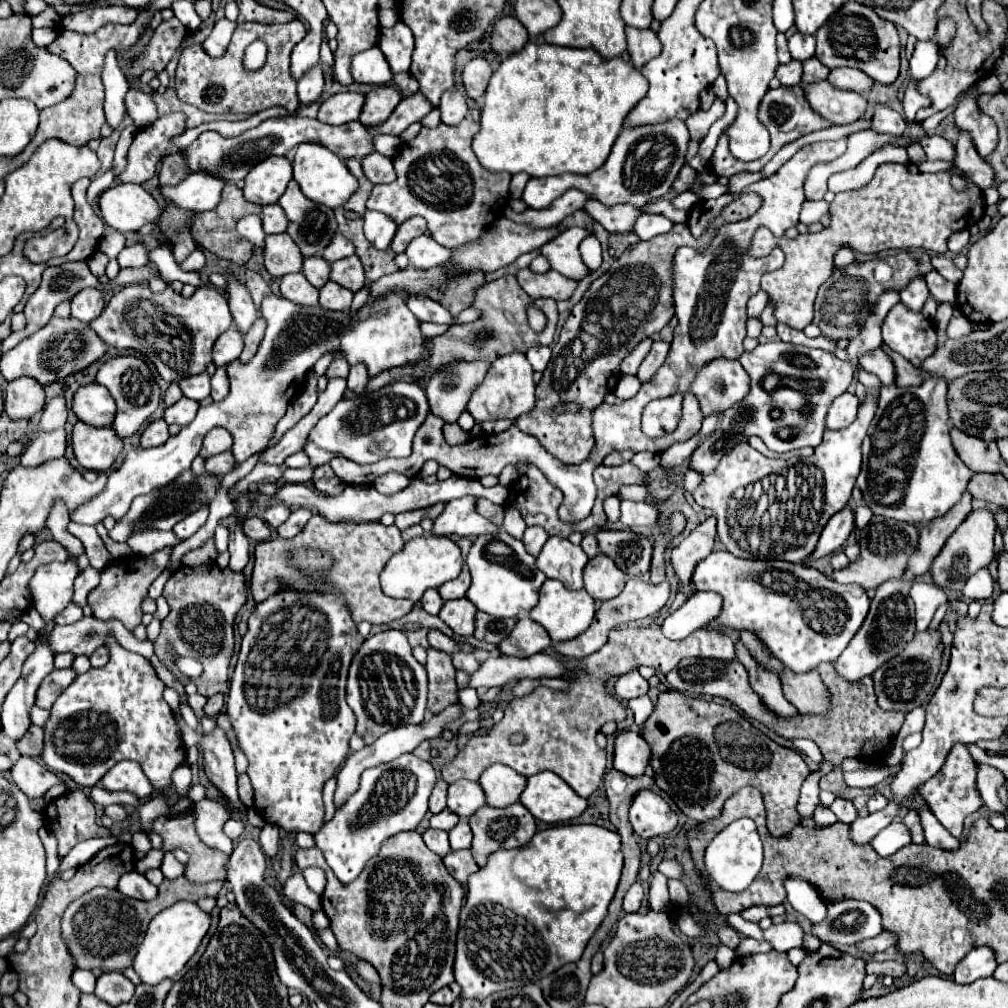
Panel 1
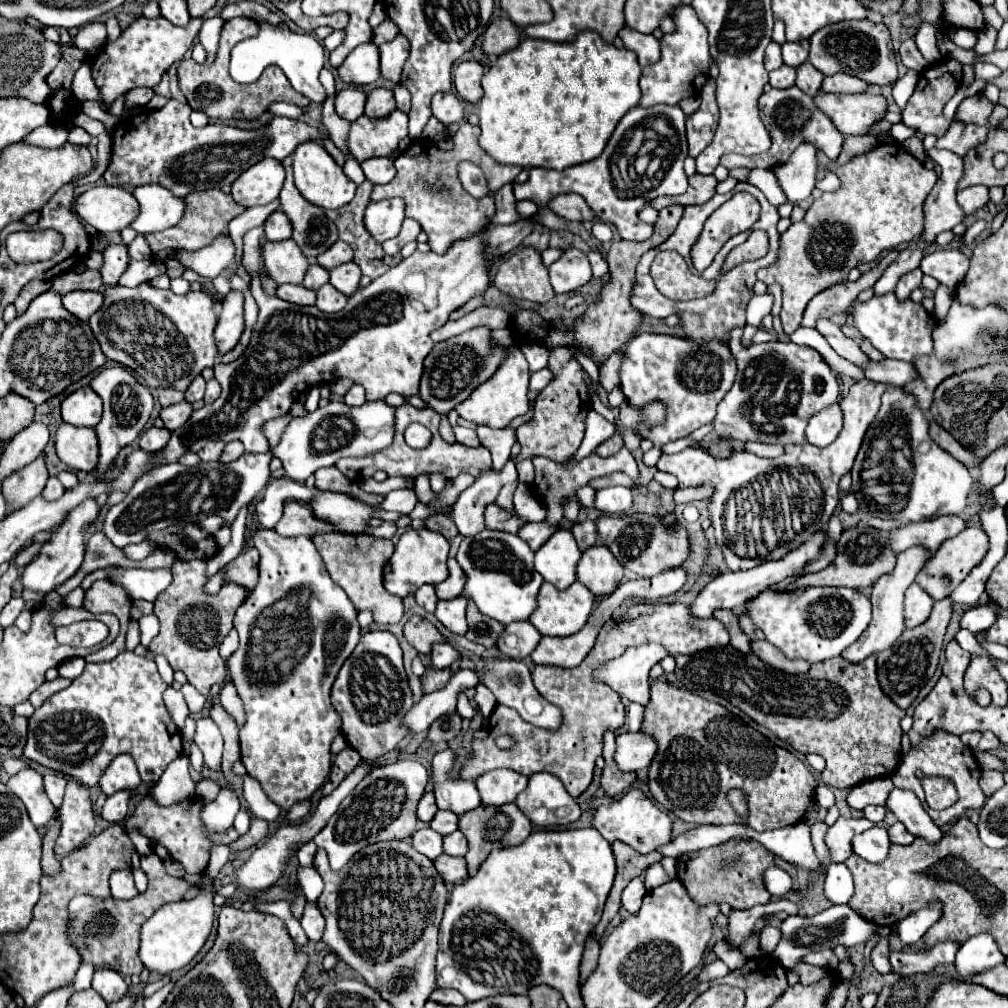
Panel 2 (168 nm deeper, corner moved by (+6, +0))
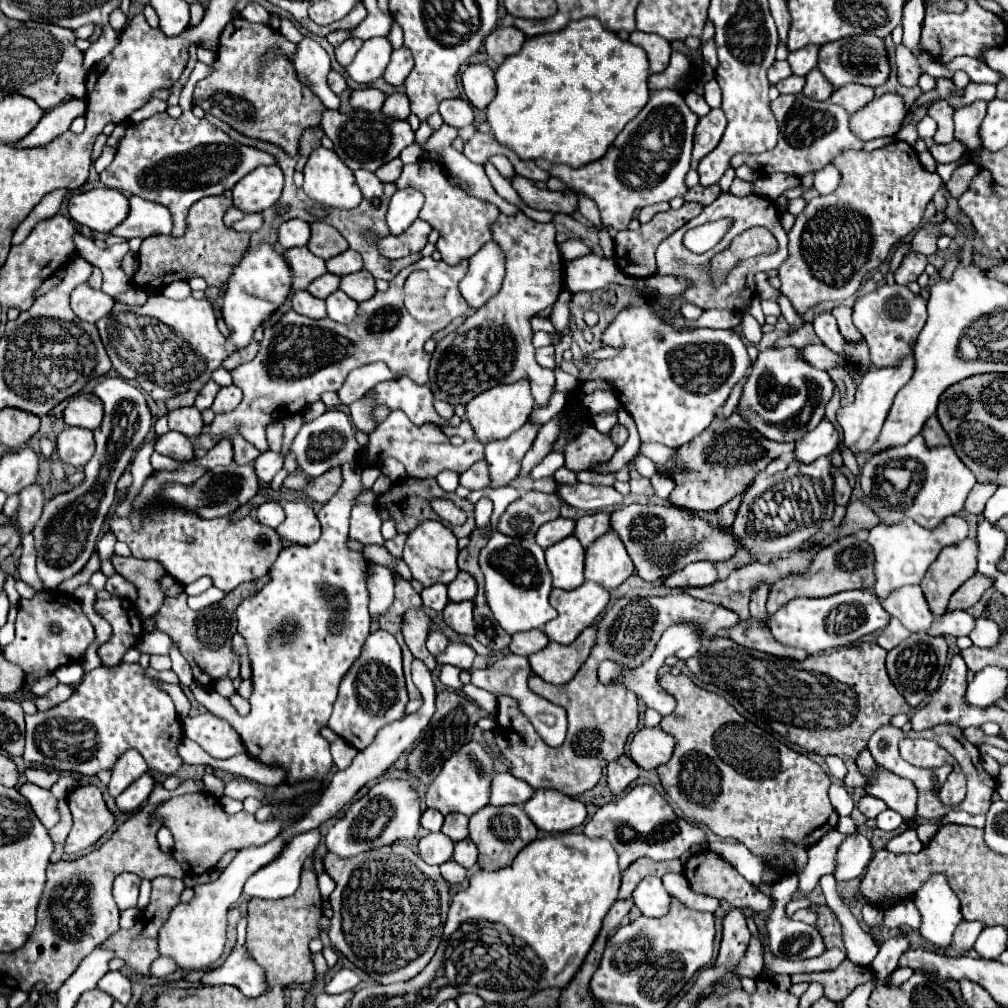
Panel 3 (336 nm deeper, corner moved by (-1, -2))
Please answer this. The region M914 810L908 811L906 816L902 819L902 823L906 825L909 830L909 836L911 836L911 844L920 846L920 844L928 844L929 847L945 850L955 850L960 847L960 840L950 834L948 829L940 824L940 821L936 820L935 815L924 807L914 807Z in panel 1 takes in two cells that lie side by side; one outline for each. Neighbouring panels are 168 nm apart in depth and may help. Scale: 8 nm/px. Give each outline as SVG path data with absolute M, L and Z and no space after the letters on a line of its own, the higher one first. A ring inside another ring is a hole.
M924 807L913 808L917 814L917 820L923 829L925 844L929 847L945 850L955 850L960 847L960 840L950 834L948 829L936 820L935 815Z
M910 810L901 821L906 825L909 830L909 836L911 836L911 844L920 846L925 844L923 829L920 826L919 820L917 820L917 814L915 810Z

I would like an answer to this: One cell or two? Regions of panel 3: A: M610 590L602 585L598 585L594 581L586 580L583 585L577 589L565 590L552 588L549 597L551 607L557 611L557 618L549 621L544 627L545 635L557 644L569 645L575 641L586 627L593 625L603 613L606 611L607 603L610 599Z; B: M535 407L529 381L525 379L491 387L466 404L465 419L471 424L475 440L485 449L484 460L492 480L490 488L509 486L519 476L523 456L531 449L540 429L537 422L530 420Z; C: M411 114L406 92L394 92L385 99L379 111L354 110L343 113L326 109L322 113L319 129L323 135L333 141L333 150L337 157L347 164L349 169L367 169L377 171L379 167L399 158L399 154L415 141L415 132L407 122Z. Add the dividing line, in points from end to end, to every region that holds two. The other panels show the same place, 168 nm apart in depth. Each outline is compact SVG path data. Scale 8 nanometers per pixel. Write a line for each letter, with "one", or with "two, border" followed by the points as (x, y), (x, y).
A: one
B: two, border (529, 420), (505, 438), (490, 440), (483, 445)
C: two, border (380, 111), (390, 117), (405, 120)

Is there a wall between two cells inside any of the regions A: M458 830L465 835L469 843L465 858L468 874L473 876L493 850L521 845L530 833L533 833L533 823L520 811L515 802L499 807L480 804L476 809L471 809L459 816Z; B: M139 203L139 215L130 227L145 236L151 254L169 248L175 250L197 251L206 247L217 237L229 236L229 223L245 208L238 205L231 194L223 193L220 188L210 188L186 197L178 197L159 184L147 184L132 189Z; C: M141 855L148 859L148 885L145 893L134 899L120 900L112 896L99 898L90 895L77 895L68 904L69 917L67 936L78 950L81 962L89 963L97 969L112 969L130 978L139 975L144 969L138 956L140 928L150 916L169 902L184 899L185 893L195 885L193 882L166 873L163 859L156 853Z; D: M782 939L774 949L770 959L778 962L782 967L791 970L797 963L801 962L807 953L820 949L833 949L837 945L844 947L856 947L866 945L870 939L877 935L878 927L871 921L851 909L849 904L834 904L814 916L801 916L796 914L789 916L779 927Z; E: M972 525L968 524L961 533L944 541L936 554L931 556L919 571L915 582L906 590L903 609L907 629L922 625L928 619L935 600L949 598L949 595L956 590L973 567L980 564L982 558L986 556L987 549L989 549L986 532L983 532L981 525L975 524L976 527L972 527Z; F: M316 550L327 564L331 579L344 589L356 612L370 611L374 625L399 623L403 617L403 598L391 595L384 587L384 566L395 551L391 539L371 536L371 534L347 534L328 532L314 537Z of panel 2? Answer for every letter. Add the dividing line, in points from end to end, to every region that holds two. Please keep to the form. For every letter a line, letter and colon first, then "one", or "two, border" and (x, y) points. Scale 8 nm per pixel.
A: one
B: two, border (185, 197), (185, 208), (176, 224), (163, 230), (149, 232), (145, 236)
C: one
D: one
E: two, border (914, 582), (924, 590), (934, 600)
F: one

